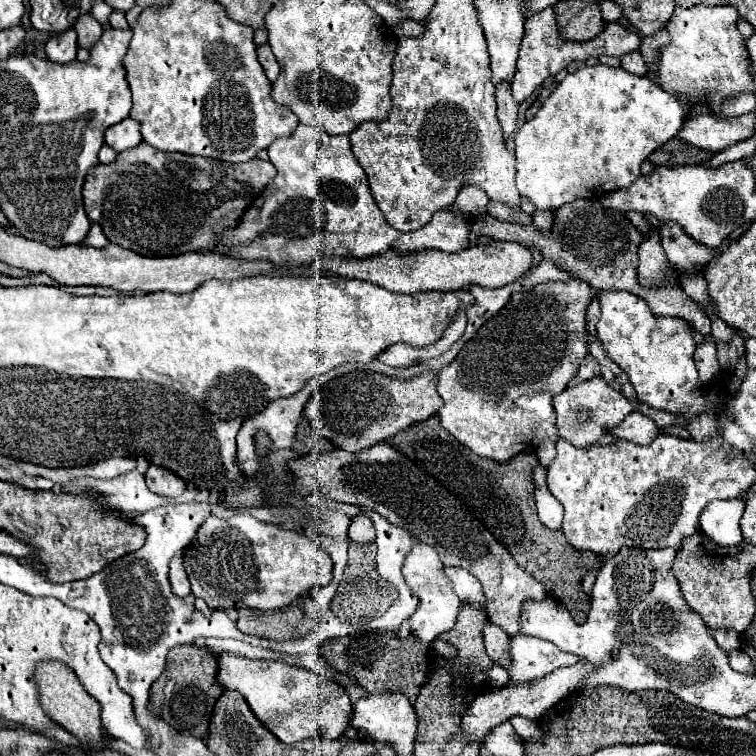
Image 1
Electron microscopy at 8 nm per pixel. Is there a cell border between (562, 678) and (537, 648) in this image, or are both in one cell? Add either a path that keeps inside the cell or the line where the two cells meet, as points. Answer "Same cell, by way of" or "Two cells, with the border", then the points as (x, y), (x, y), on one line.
Two cells, with the border (508, 684), (519, 686), (532, 680), (542, 679), (558, 668), (578, 664), (581, 659)

